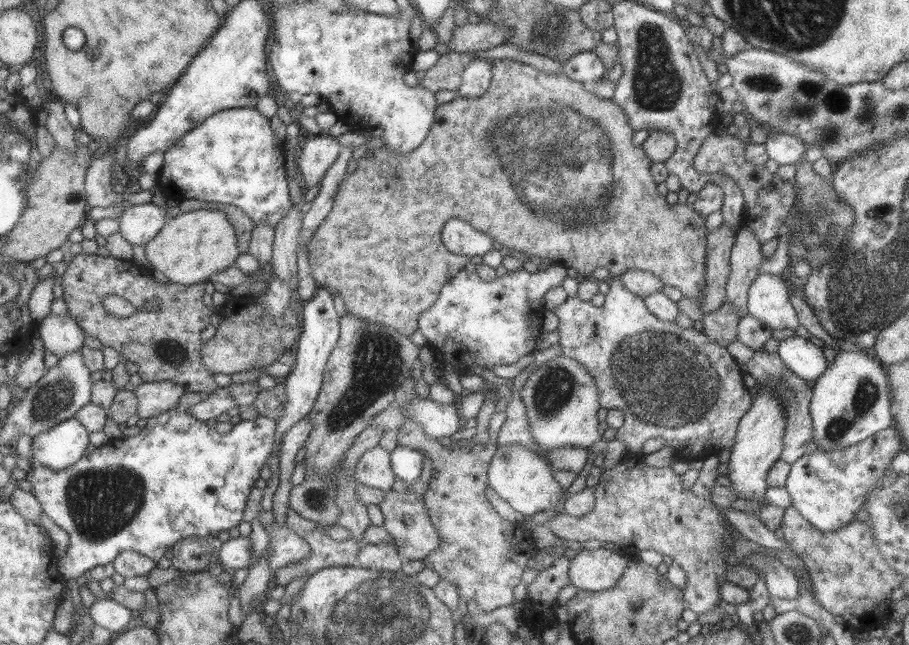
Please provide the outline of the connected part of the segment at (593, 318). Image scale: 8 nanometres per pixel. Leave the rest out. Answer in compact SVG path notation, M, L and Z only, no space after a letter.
M610 277L608 279L609 290L604 294L603 306L593 306L590 301L579 300L576 296L565 299L557 308L549 313L555 316L558 320L557 328L555 331L559 332L558 342L561 345L561 355L569 358L574 358L579 361L584 369L591 374L597 385L599 394L599 408L623 411L623 424L616 429L614 438L623 440L627 453L639 453L642 449L643 443L650 438L663 438L664 442L669 445L677 454L680 460L685 461L698 461L706 459L707 457L718 454L721 450L730 450L733 446L735 433L739 419L746 413L747 407L751 406L751 396L747 392L747 388L743 385L743 371L739 369L739 365L733 357L727 353L727 348L719 346L714 343L710 338L707 338L701 331L693 328L684 330L674 322L665 322L655 318L645 306L644 297L638 294L633 294L627 290L619 280L619 277Z

